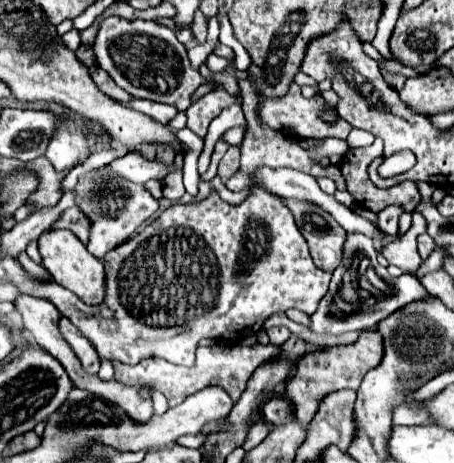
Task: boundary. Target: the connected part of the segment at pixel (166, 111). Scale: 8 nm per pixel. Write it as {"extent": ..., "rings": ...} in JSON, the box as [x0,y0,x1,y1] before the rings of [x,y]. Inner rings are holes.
{"extent":[126,99,178,125],"rings":[[[132,99],[126,105],[134,111],[140,111],[140,113],[156,119],[162,125],[168,125],[168,121],[178,113],[176,107],[172,107],[172,105],[164,105],[164,103],[156,103],[156,101],[144,101],[144,99]]]}

